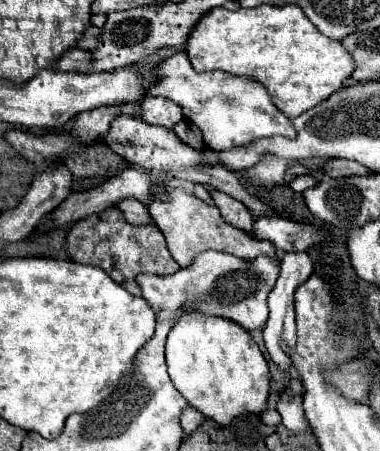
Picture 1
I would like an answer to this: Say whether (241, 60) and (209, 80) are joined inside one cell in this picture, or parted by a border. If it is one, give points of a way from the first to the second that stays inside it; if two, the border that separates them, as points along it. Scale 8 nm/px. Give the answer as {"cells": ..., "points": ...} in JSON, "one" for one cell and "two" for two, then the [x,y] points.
{"cells":"two","points":[[186,51],[192,67],[197,72],[220,70],[230,75],[249,77],[261,83],[271,95],[274,105],[291,120]]}

